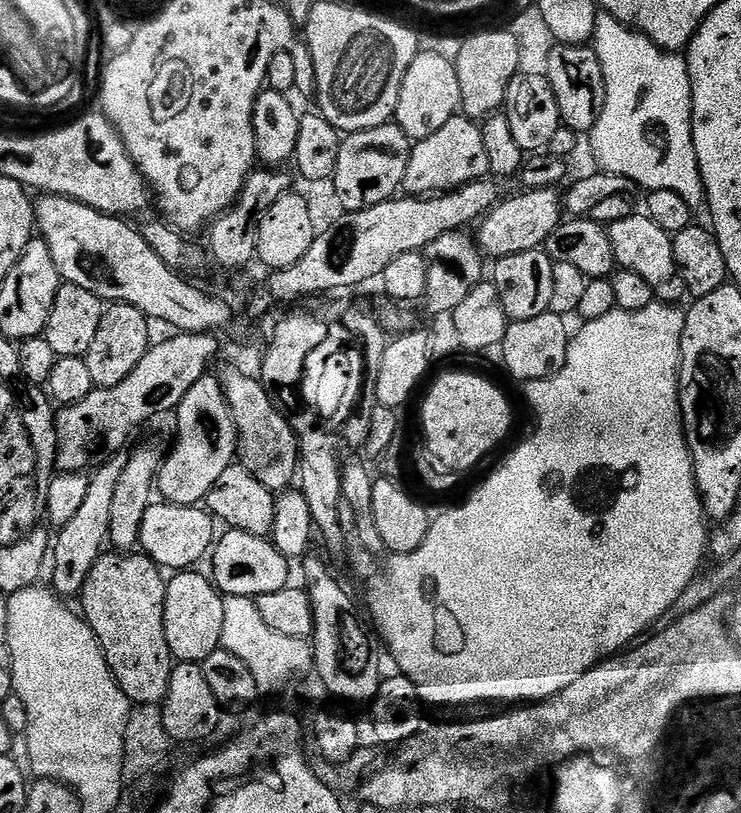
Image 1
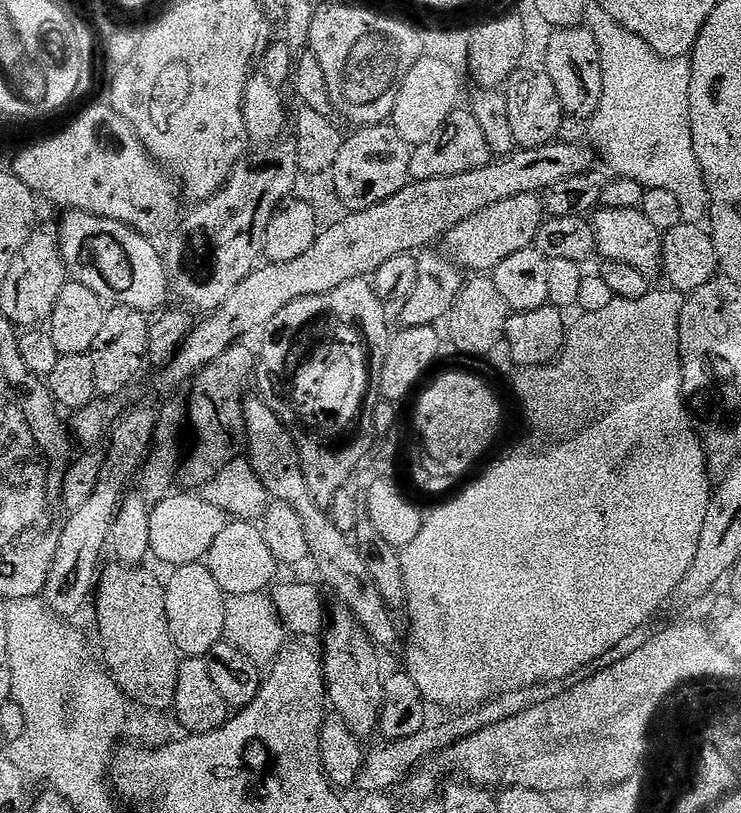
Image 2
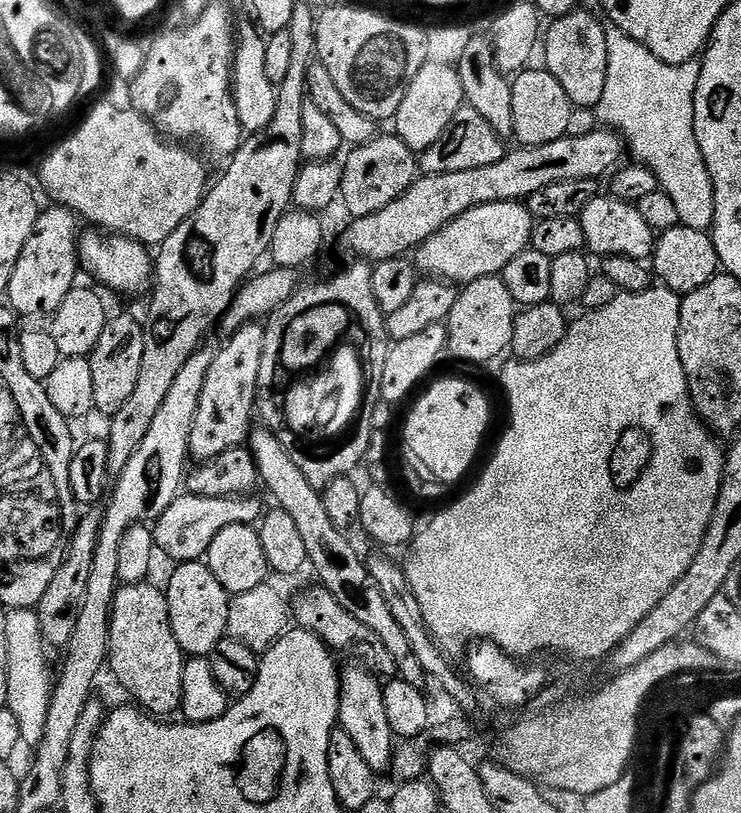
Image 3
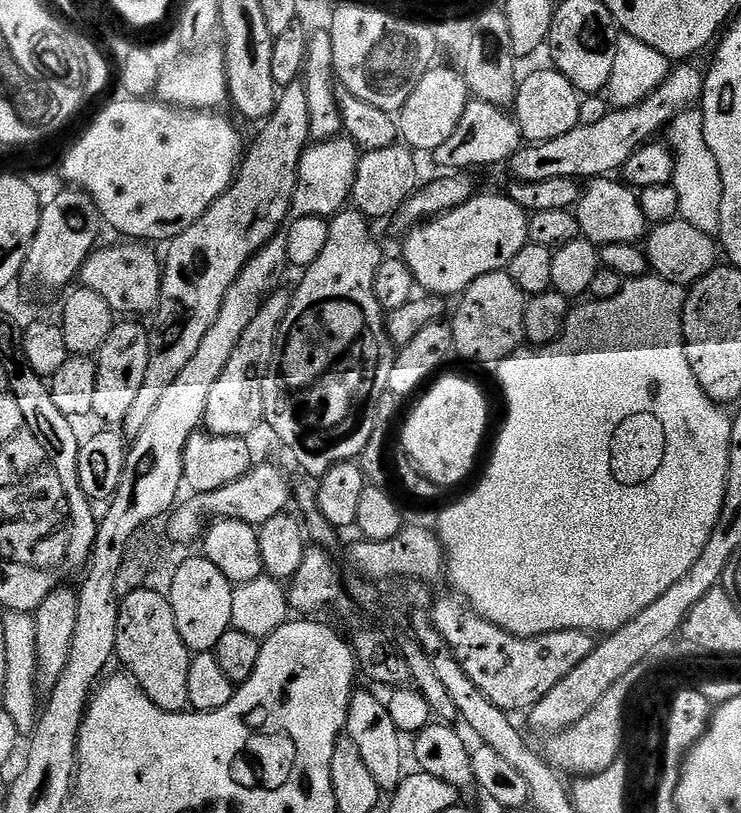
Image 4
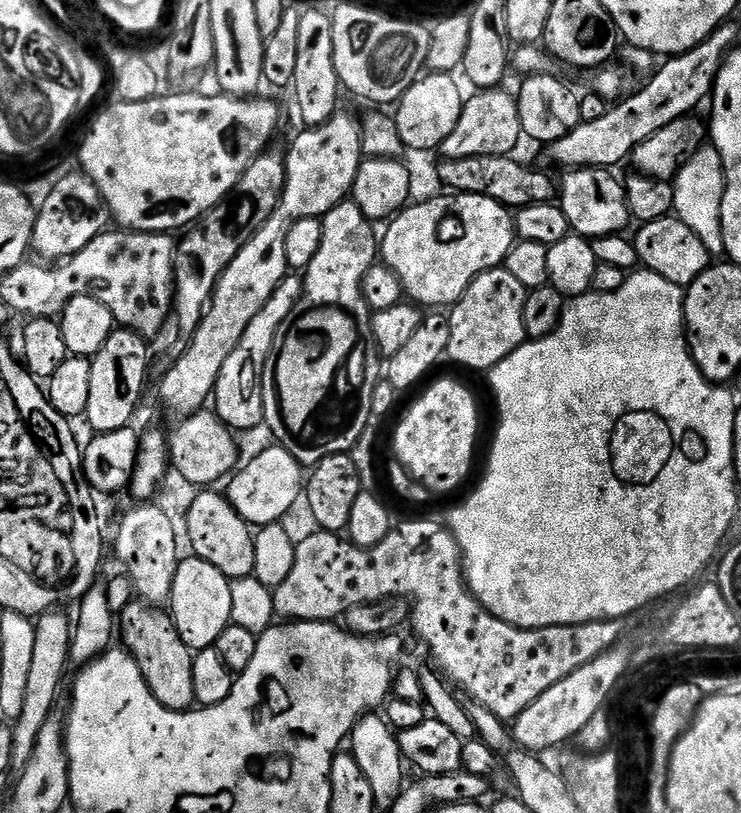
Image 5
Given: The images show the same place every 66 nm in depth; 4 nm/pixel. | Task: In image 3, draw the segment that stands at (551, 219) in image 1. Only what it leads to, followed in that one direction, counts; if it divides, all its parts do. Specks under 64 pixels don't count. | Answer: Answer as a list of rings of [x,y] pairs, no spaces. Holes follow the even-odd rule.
[[[503,200],[466,210],[454,222],[442,226],[414,252],[414,263],[421,273],[463,286],[472,280],[503,273],[510,258],[518,258],[532,243],[534,217],[523,203]]]

